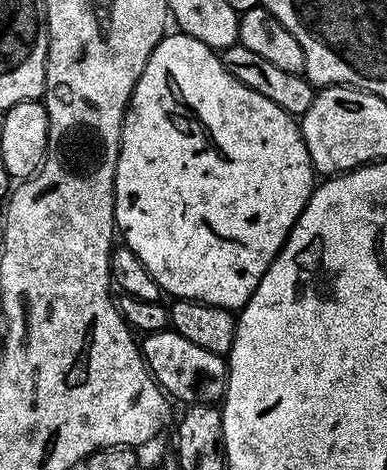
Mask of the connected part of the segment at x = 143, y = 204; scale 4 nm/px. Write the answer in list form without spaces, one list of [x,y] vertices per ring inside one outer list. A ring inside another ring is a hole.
[[[174,31],[163,36],[154,48],[136,87],[126,106],[126,117],[122,120],[122,150],[118,153],[118,166],[114,180],[114,223],[124,240],[125,248],[140,255],[140,263],[148,267],[152,279],[156,279],[163,294],[171,293],[171,298],[183,301],[202,301],[206,305],[224,307],[231,311],[241,311],[252,299],[260,279],[282,250],[296,219],[304,211],[308,199],[316,188],[314,165],[308,155],[308,147],[302,138],[299,122],[284,111],[272,99],[264,99],[260,91],[252,91],[240,79],[233,77],[224,67],[221,56],[209,49],[200,39],[192,39],[186,33]]]

